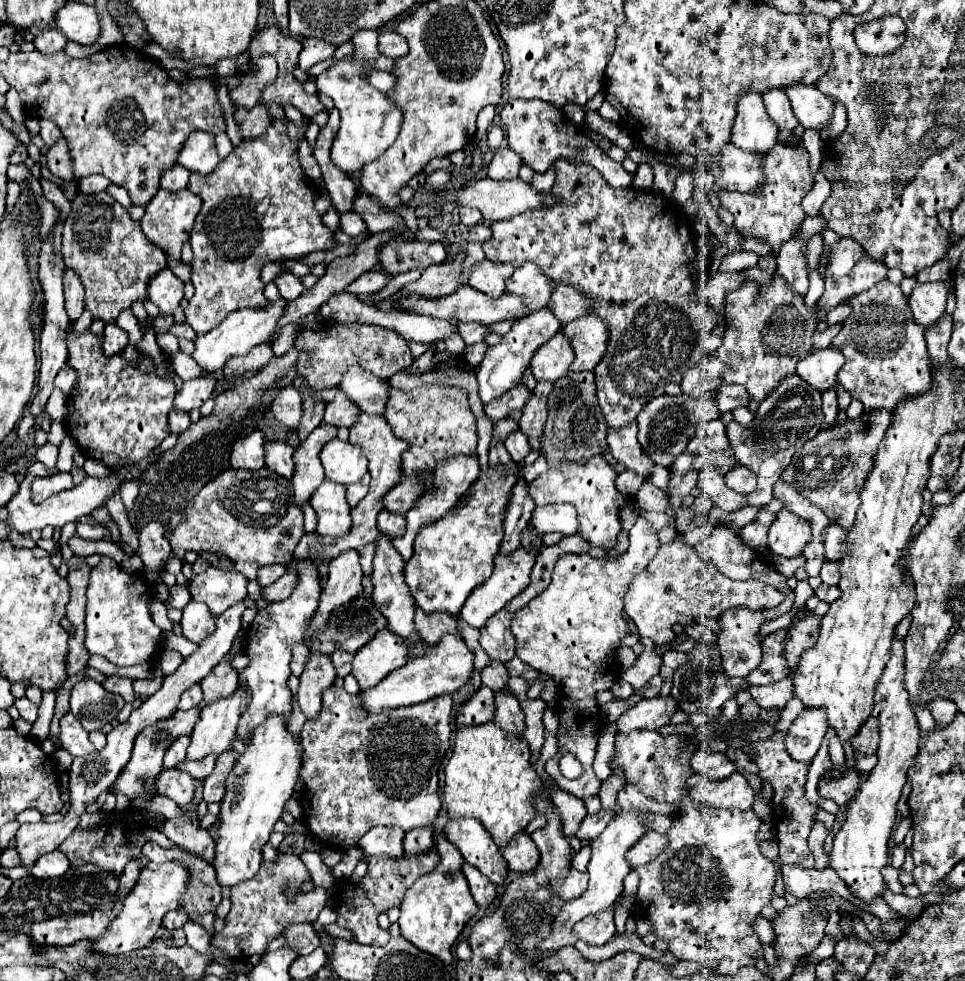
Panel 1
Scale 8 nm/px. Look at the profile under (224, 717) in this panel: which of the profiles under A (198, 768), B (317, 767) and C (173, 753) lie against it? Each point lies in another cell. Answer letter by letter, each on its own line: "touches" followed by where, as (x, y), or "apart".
A: touches (204, 757)
B: apart
C: touches (187, 748)

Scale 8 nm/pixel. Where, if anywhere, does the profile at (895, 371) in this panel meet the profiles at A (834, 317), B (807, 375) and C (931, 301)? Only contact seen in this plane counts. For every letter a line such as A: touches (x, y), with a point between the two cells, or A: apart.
A: touches (849, 311)
B: touches (844, 360)
C: touches (913, 316)

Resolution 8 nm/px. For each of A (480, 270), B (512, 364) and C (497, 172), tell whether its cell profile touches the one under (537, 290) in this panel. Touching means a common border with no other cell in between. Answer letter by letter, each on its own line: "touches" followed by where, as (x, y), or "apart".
A: touches (507, 279)
B: touches (535, 310)
C: apart

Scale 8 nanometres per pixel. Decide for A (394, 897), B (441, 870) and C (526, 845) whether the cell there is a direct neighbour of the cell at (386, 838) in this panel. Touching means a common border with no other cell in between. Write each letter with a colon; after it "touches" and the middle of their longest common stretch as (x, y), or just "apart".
A: touches (385, 855)
B: apart
C: apart

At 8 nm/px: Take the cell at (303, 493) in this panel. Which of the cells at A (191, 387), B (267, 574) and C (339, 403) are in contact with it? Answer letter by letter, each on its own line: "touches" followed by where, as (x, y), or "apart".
A: apart
B: apart
C: touches (329, 425)

